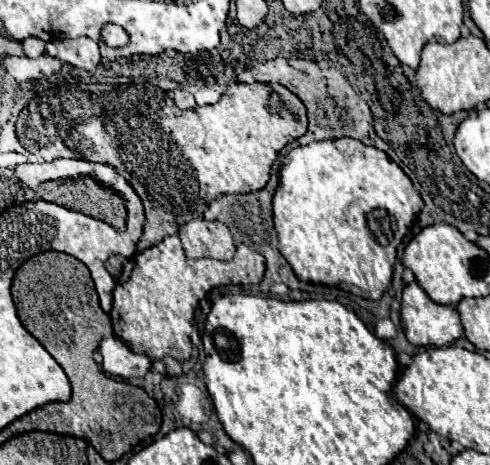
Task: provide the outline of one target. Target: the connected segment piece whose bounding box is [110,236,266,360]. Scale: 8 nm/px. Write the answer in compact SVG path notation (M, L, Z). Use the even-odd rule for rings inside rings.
M166 236L158 246L134 254L132 260L134 268L130 272L122 270L116 282L110 318L116 336L120 336L134 352L146 354L152 360L162 360L164 356L190 360L190 335L200 300L213 288L226 286L228 278L232 284L260 284L266 272L264 256L244 244L238 244L236 256L228 262L228 266L214 258L190 260L186 258L178 236Z

